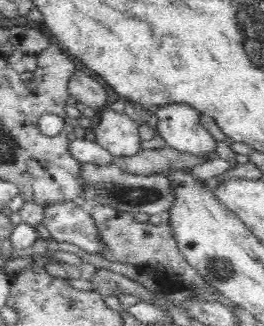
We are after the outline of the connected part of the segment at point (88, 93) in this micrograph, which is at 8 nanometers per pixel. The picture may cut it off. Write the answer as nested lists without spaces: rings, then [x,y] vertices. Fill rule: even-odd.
[[[84,69],[72,71],[68,77],[68,89],[69,95],[96,111],[107,105],[104,88],[96,79],[87,75]]]

